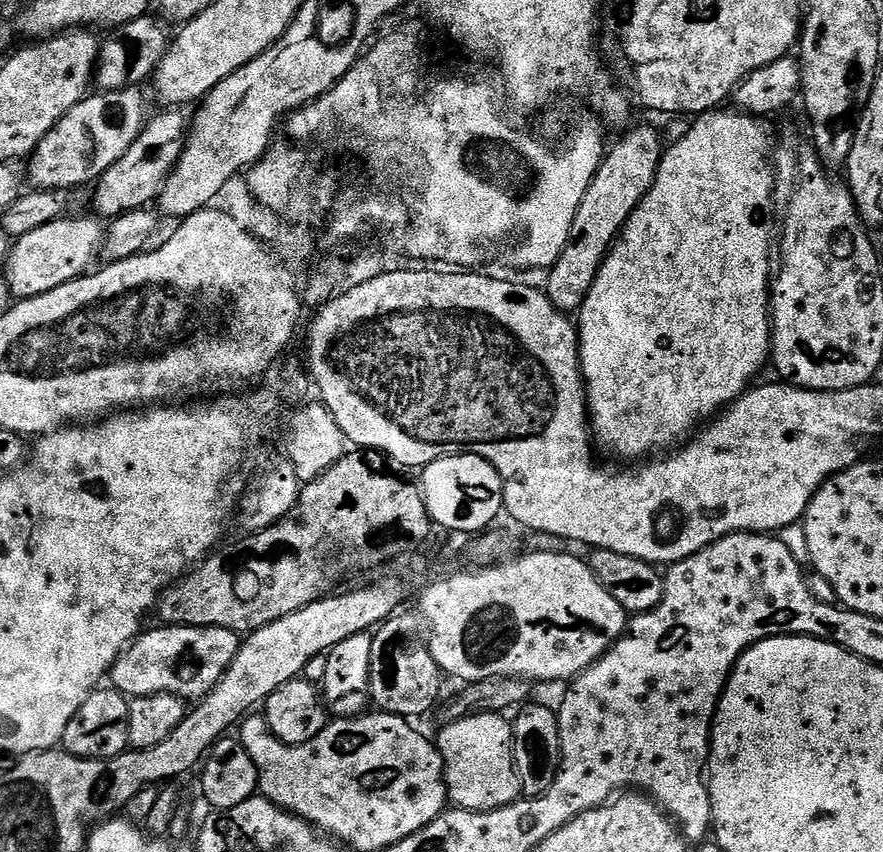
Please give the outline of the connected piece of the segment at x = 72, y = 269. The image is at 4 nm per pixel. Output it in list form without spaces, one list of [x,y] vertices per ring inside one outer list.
[[[84,216],[81,220],[61,218],[18,237],[11,245],[6,261],[6,279],[13,297],[27,298],[46,294],[93,271],[92,263],[96,259],[99,261],[104,251],[106,228],[105,225],[100,225],[103,223],[99,219],[89,216]]]

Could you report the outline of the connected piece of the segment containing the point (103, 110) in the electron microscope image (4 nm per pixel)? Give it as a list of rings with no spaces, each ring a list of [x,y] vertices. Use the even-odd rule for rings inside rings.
[[[139,87],[124,88],[120,92],[100,90],[95,93],[97,96],[85,96],[82,102],[78,102],[78,106],[74,106],[74,110],[70,110],[56,123],[54,130],[50,130],[42,142],[38,142],[26,164],[27,183],[41,192],[63,192],[80,188],[83,184],[95,185],[104,172],[110,170],[110,166],[114,166],[114,162],[118,162],[118,158],[122,158],[130,146],[134,146],[142,134],[150,112],[144,109],[144,96],[140,91]]]

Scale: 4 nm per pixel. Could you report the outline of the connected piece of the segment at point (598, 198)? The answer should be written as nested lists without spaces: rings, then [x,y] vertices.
[[[638,126],[632,129],[613,149],[607,151],[598,171],[583,195],[574,216],[570,237],[554,266],[547,271],[544,291],[559,312],[577,313],[593,285],[609,249],[615,243],[630,214],[637,208],[657,174],[663,156],[664,142],[656,129]]]

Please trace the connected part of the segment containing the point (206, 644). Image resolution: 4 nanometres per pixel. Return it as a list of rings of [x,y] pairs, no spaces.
[[[159,627],[137,636],[116,659],[110,673],[111,687],[129,698],[169,692],[185,702],[203,700],[222,674],[226,674],[230,662],[234,662],[242,643],[241,637],[225,628]]]

